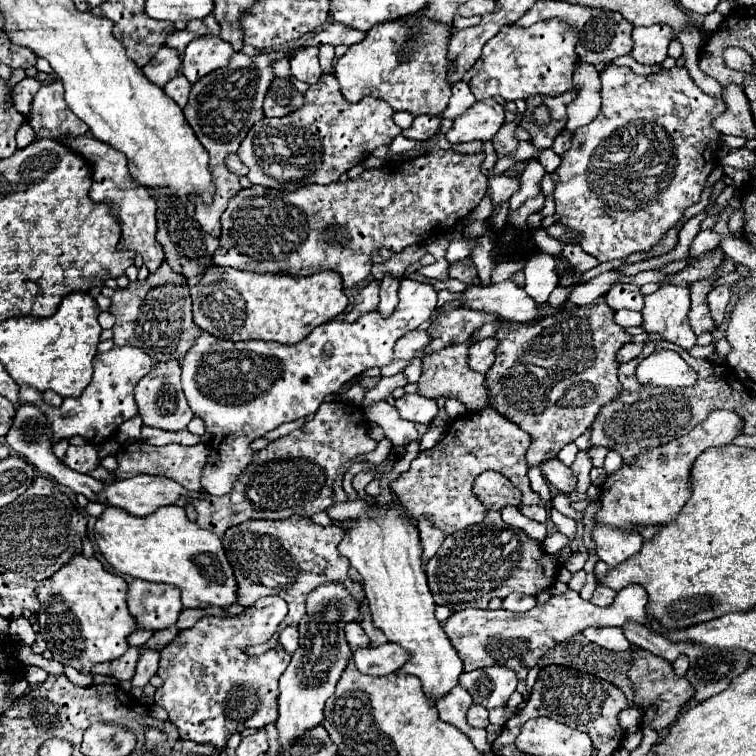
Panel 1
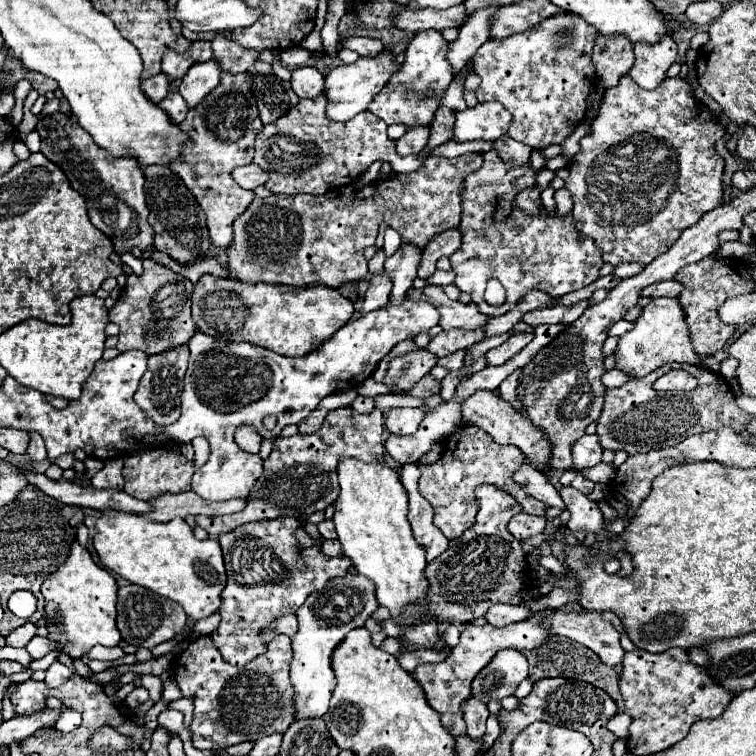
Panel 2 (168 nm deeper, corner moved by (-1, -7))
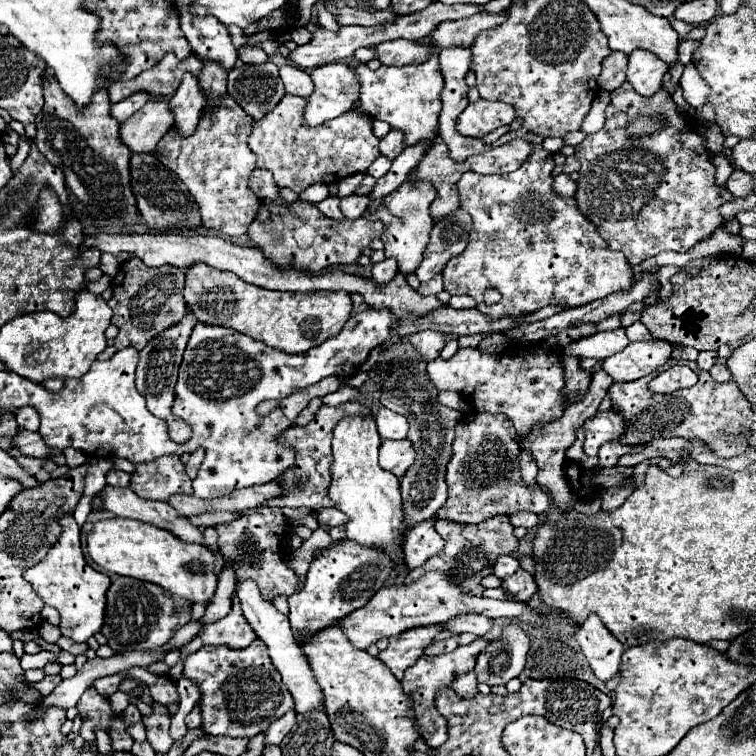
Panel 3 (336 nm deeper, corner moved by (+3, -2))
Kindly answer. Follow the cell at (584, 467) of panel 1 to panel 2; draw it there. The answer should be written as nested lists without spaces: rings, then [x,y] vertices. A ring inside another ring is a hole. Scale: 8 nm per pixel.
[[[583,435],[571,445],[571,457],[573,457],[573,467],[577,471],[593,467],[601,463],[601,445],[597,435]]]

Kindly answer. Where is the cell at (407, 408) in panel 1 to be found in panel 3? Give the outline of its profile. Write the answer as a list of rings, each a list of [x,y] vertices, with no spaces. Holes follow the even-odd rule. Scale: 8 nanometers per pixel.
[[[379,408],[377,414],[375,414],[375,422],[377,422],[377,430],[379,430],[379,436],[385,440],[385,438],[391,438],[391,440],[397,440],[397,438],[407,438],[407,432],[409,432],[409,422],[407,418],[403,418],[401,414],[395,414],[387,408]]]

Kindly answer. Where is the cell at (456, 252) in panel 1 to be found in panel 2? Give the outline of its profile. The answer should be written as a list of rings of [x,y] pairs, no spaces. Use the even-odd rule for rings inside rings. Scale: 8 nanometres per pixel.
[[[435,271],[435,273],[427,279],[427,283],[429,283],[429,285],[445,287],[445,285],[451,285],[453,279],[455,279],[455,273],[453,273],[453,271]]]

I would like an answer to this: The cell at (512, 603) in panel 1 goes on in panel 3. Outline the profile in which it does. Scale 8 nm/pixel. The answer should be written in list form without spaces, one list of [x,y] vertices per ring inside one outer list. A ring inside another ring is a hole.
[[[463,614],[463,616],[457,616],[453,618],[451,622],[445,624],[447,630],[455,632],[455,634],[461,634],[461,632],[473,632],[477,636],[485,636],[485,632],[491,630],[493,626],[493,620],[483,616],[483,614]]]

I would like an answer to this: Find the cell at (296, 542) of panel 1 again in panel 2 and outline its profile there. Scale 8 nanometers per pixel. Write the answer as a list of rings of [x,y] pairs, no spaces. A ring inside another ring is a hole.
[[[279,515],[271,521],[247,523],[231,533],[217,537],[225,569],[227,587],[221,593],[221,625],[211,633],[211,639],[223,659],[235,667],[247,665],[251,659],[263,653],[265,643],[259,637],[259,629],[269,625],[283,613],[295,613],[319,587],[329,579],[341,577],[349,569],[349,559],[325,557],[321,553],[323,539],[311,539],[303,525],[291,515]]]

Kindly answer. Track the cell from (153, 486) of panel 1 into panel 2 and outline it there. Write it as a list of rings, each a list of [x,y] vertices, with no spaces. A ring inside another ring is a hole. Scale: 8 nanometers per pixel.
[[[193,491],[179,493],[179,495],[161,495],[159,499],[151,501],[153,511],[143,515],[149,517],[151,521],[161,521],[167,523],[173,517],[189,517],[189,515],[207,515],[207,517],[217,517],[217,515],[231,515],[241,509],[245,509],[247,499],[231,499],[231,501],[221,501],[221,503],[211,503],[195,495]]]

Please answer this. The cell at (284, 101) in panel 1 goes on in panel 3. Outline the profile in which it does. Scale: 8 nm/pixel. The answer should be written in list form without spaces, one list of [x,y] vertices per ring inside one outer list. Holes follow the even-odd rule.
[[[273,62],[237,64],[229,72],[227,92],[255,120],[261,120],[285,96],[283,82],[279,82],[279,68]]]

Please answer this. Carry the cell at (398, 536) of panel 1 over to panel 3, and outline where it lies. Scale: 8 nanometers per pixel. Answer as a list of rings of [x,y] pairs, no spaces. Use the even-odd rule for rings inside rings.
[[[347,416],[337,422],[333,430],[333,480],[329,486],[329,498],[333,500],[335,508],[349,518],[349,522],[343,524],[347,540],[385,552],[393,562],[395,572],[403,574],[409,570],[403,558],[403,534],[407,528],[403,498],[399,478],[377,464],[379,446],[381,438],[377,434],[373,416]]]

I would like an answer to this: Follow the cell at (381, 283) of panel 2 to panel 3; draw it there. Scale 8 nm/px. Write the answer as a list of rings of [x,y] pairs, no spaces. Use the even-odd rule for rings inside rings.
[[[393,258],[383,260],[383,262],[379,262],[379,264],[373,264],[373,280],[375,280],[377,284],[389,282],[391,278],[395,278],[395,274],[397,274],[397,262],[395,262]]]

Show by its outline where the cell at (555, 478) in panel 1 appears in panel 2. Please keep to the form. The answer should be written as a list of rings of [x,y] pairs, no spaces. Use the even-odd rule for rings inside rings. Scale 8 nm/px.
[[[561,487],[561,497],[571,513],[571,517],[567,521],[567,529],[571,529],[571,531],[583,529],[587,533],[599,533],[605,527],[603,515],[601,515],[597,503],[589,501],[583,493],[579,493],[573,487]]]

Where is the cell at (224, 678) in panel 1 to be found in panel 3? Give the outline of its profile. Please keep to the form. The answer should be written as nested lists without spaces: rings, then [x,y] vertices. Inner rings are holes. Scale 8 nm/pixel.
[[[257,638],[251,646],[243,650],[231,650],[227,646],[205,646],[183,660],[183,676],[193,680],[201,692],[201,732],[205,736],[231,736],[231,738],[251,738],[267,730],[267,726],[281,718],[287,710],[295,710],[295,702],[279,672],[275,670],[267,646]]]

